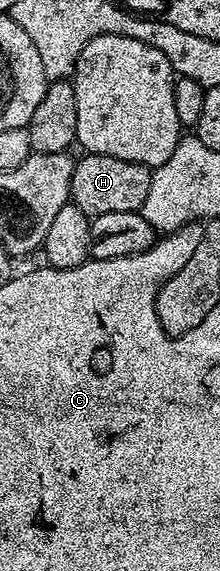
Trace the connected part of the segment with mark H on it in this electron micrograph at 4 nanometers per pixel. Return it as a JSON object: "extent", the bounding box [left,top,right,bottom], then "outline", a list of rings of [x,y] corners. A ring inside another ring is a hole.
{"extent":[70,153,151,219],"outline":[[[84,153],[82,157],[73,168],[70,205],[81,208],[81,212],[85,212],[90,219],[109,212],[142,211],[151,179],[148,167],[129,160],[117,160],[117,156]]]}

